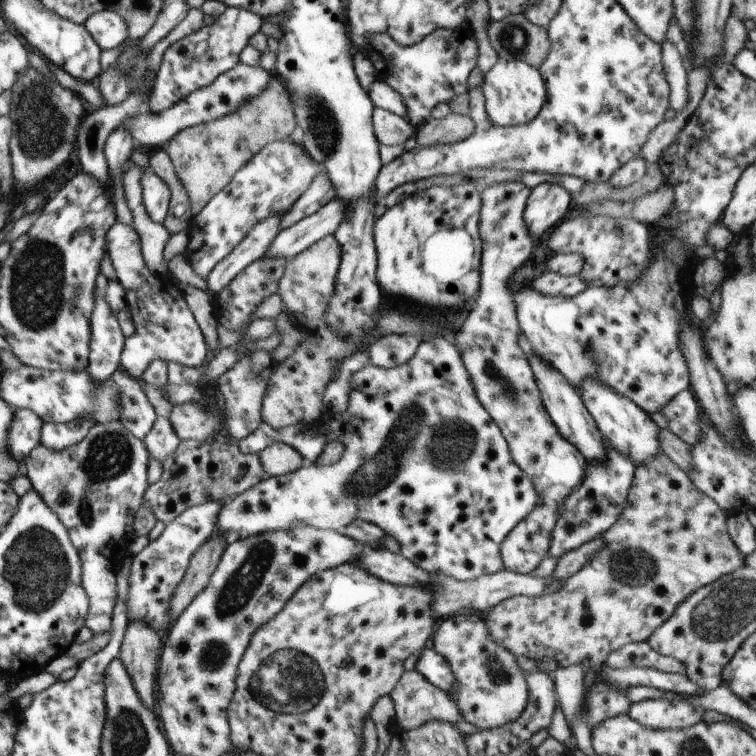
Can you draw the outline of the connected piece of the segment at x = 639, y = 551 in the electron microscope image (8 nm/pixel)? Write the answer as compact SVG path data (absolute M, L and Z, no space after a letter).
M665 453L658 454L654 458L650 458L648 462L644 462L642 466L636 468L634 478L632 480L632 486L630 492L628 492L628 500L626 500L626 506L622 510L622 514L618 516L618 520L606 530L600 534L600 538L604 540L604 548L600 548L582 568L576 574L567 578L559 588L559 590L553 594L542 594L539 597L527 597L526 595L512 596L504 602L500 602L491 608L486 616L486 626L488 626L488 632L492 636L492 640L500 646L504 646L514 658L516 658L516 664L522 672L534 672L534 670L540 670L540 672L546 672L552 674L558 668L564 668L572 665L583 665L587 669L599 668L605 665L606 659L611 652L618 650L618 648L640 641L646 641L650 638L650 634L658 628L661 624L664 624L665 620L668 620L674 610L679 606L680 603L684 602L692 592L696 592L698 588L706 586L718 580L726 574L730 574L738 568L744 567L745 558L740 556L738 548L734 544L734 541L730 538L727 531L726 512L708 496L704 496L694 484L692 480L688 478L688 472L682 470L673 460L670 460Z

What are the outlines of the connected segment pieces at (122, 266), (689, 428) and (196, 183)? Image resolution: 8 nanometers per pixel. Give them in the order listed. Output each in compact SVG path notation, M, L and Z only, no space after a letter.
M116 223L107 232L107 252L119 283L124 287L128 312L135 331L124 343L120 362L134 378L141 378L153 360L177 362L188 368L203 368L207 342L186 302L181 288L171 276L150 272L141 251L140 236L132 225Z
M691 389L676 394L674 400L670 400L666 406L662 406L660 413L668 420L668 430L686 444L696 446L700 442L702 412Z
M275 74L270 78L270 84L264 88L264 92L260 92L260 96L256 96L252 102L246 102L242 108L224 118L184 128L166 142L164 149L186 191L193 215L198 216L204 206L224 186L230 184L234 174L244 164L248 164L264 146L296 135L296 116L288 93Z

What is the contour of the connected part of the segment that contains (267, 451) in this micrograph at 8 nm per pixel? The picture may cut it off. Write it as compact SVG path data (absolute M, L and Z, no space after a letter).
M272 443L259 454L264 472L271 477L296 472L302 468L304 458L288 444Z

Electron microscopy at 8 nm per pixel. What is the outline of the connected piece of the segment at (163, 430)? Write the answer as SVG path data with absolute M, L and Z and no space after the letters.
M157 416L152 430L143 438L146 450L150 454L150 460L164 460L172 454L180 444L178 434L174 432L169 417Z

